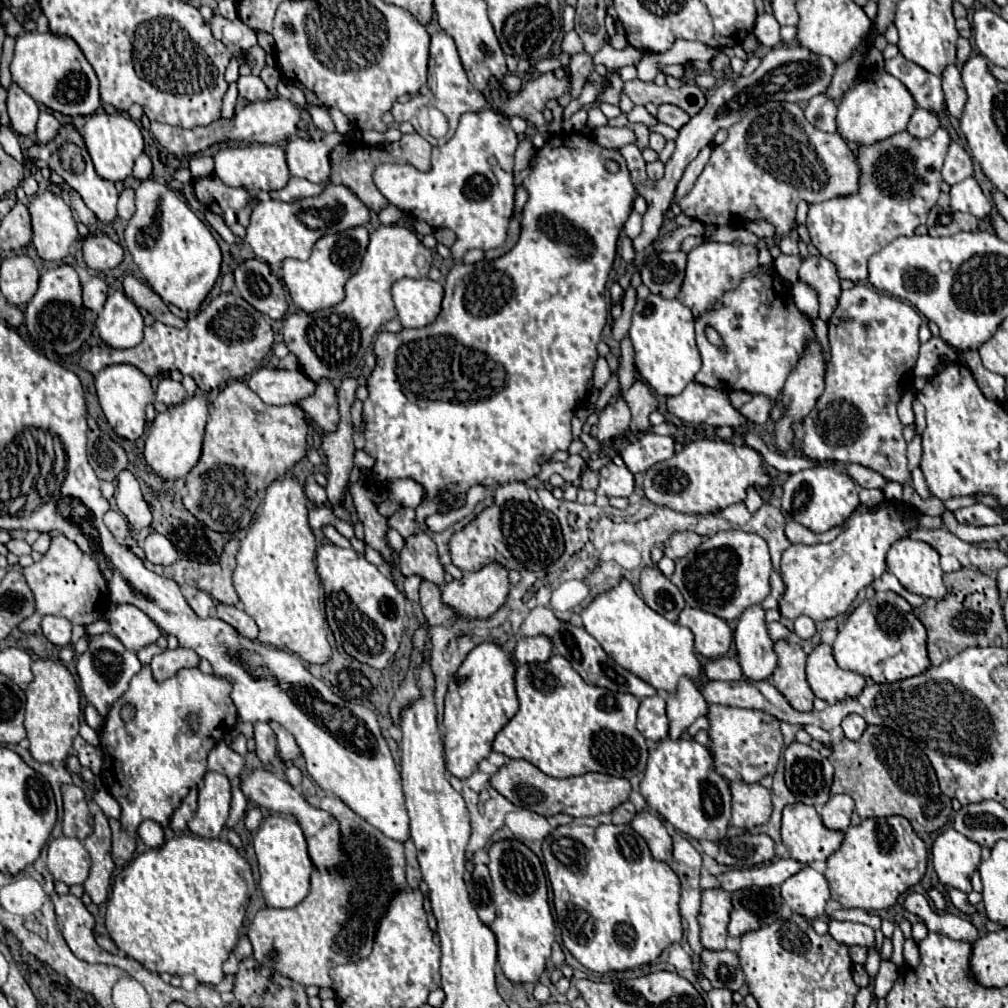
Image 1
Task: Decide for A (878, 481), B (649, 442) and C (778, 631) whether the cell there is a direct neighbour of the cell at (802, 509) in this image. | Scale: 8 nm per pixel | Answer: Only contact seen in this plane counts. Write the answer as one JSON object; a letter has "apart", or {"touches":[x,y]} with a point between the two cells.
{"A":{"touches":[852,479]},"B":"apart","C":"apart"}

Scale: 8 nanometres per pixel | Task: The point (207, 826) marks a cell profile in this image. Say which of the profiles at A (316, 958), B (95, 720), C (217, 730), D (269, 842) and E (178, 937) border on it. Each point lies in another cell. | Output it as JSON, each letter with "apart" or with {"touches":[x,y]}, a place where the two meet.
{"A":"apart","B":"apart","C":{"touches":[203,778]},"D":"apart","E":{"touches":[202,836]}}

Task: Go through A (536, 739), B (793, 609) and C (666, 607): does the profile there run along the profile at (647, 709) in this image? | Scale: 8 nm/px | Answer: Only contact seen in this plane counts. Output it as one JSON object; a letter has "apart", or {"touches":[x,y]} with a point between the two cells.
{"A":{"touches":[636,723]},"B":"apart","C":"apart"}

